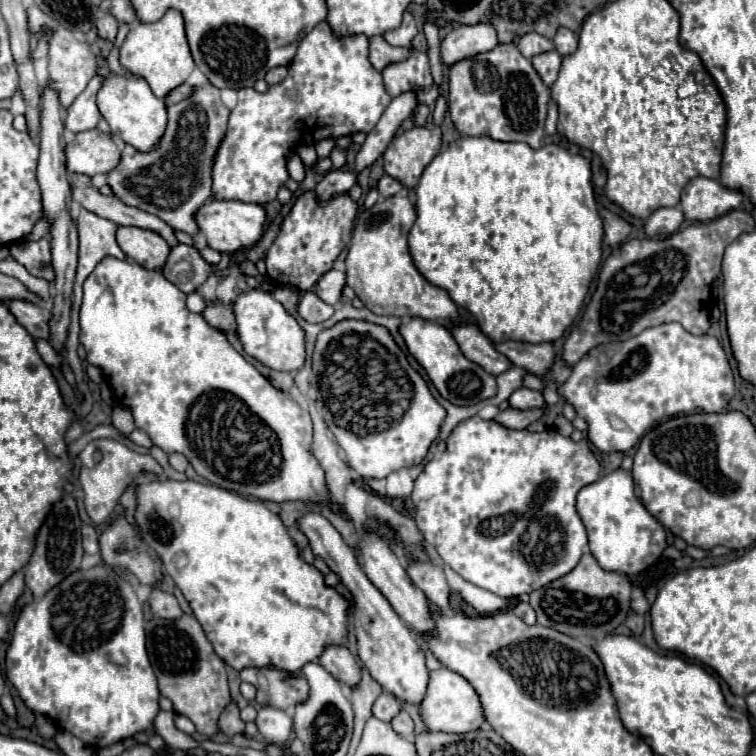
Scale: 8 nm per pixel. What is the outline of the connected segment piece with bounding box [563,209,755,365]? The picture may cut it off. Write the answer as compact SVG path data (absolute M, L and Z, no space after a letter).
M735 209L729 211L709 223L693 223L681 229L679 233L673 233L667 239L631 239L625 241L621 247L617 247L603 263L599 271L597 289L591 295L591 301L579 321L569 333L569 337L563 343L563 359L567 365L575 365L593 345L611 343L611 341L625 341L629 337L635 337L647 327L655 327L661 323L677 321L681 323L689 333L703 335L709 329L709 295L711 295L711 281L721 273L721 257L729 241L733 241L743 231L755 229L755 221L749 213Z

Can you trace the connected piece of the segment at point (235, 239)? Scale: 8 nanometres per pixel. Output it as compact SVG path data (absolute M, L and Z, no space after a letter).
M207 201L197 211L197 225L201 233L205 235L209 247L213 247L219 253L235 253L237 249L257 245L265 235L265 223L267 223L267 211L263 205L255 205L255 203Z

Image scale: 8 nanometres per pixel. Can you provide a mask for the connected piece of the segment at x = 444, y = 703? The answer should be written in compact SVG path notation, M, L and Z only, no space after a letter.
M437 669L429 671L429 685L425 691L425 697L419 703L419 715L429 731L443 731L443 733L467 733L473 729L479 729L483 719L481 703L475 693L475 689L451 669Z

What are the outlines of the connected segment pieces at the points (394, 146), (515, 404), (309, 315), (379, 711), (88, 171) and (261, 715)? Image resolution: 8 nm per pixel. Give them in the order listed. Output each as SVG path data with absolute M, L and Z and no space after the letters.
M413 127L389 143L385 151L385 173L413 189L439 149L441 131L437 127Z
M521 387L521 389L511 393L509 405L513 409L541 409L545 405L545 401L543 401L543 395L539 391L531 391L527 387Z
M307 291L299 305L297 305L297 313L307 321L307 323L321 323L327 321L333 315L333 305L321 301L313 291Z
M381 693L373 703L373 715L385 723L389 723L399 711L401 711L401 705L391 693Z
M93 131L77 133L65 147L65 165L69 173L81 173L93 177L97 173L109 173L121 159L119 147L109 135Z
M261 707L255 719L259 727L259 735L267 743L285 743L291 729L293 729L293 719L287 715L287 711L273 709L273 707Z

